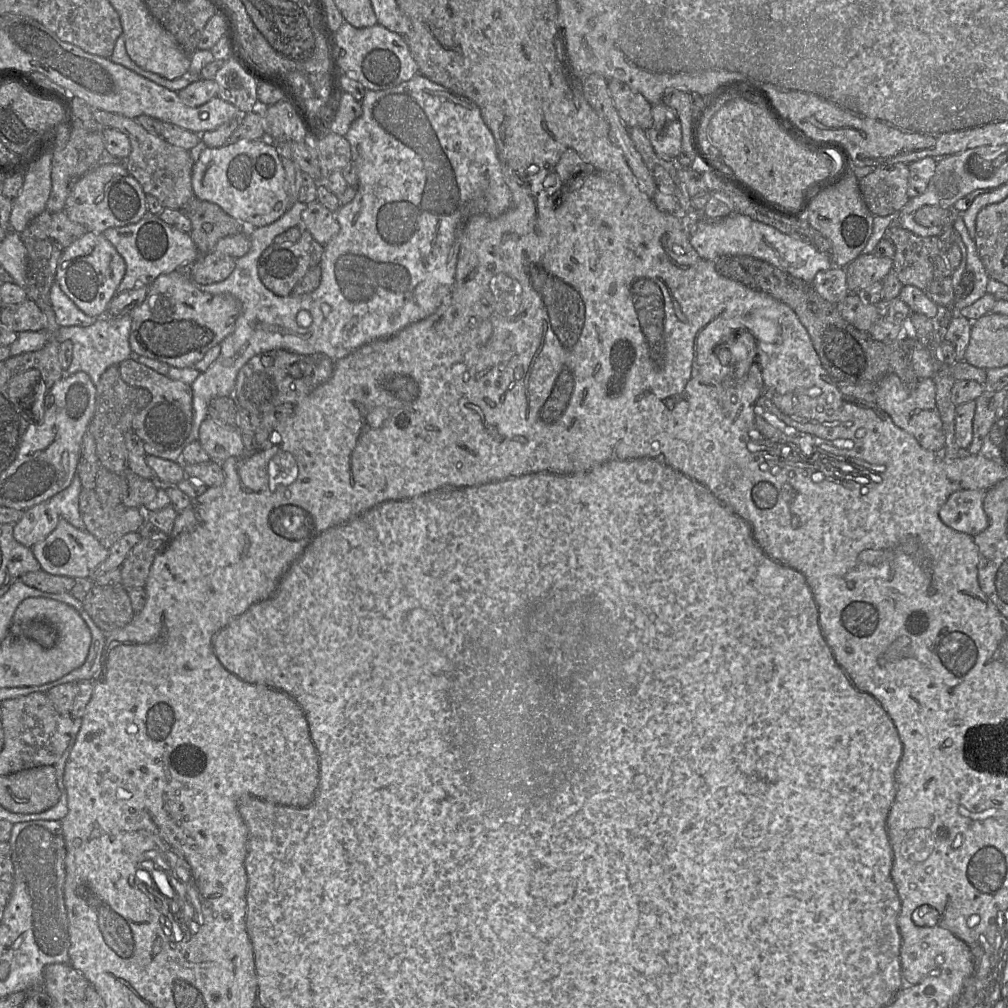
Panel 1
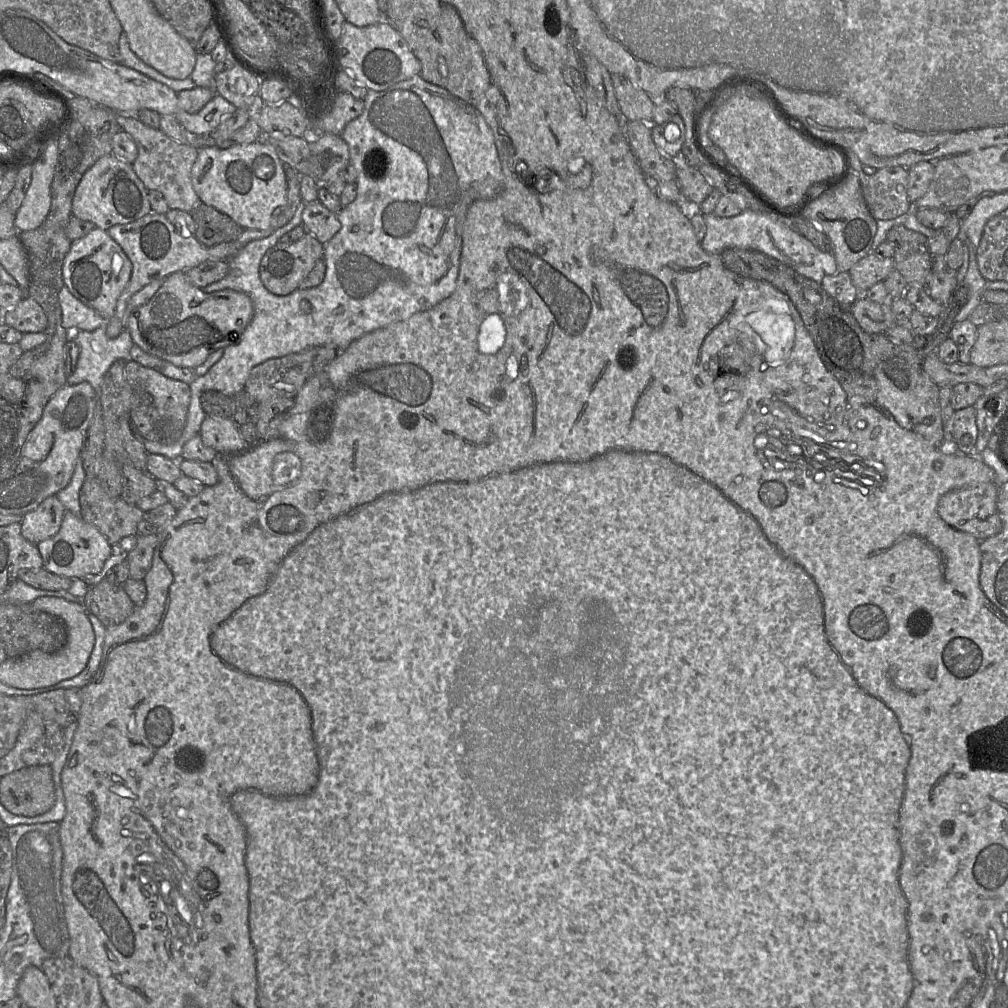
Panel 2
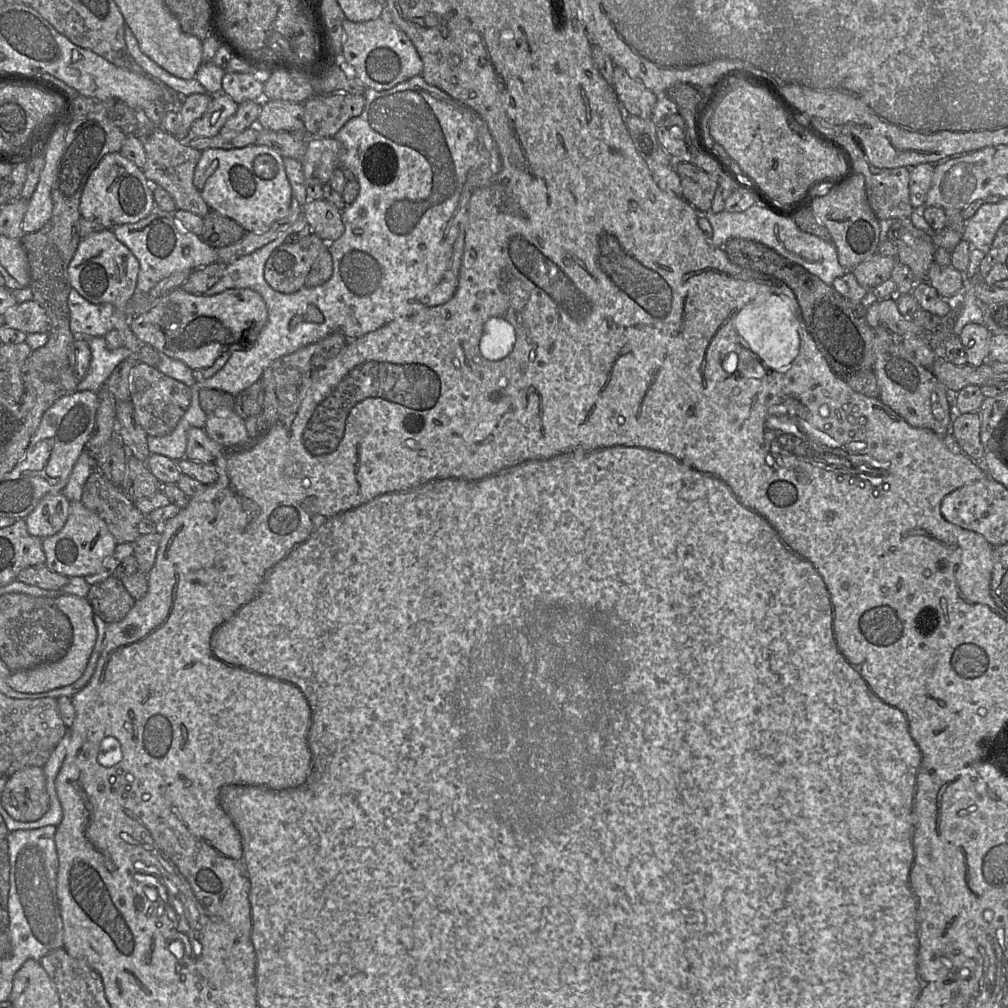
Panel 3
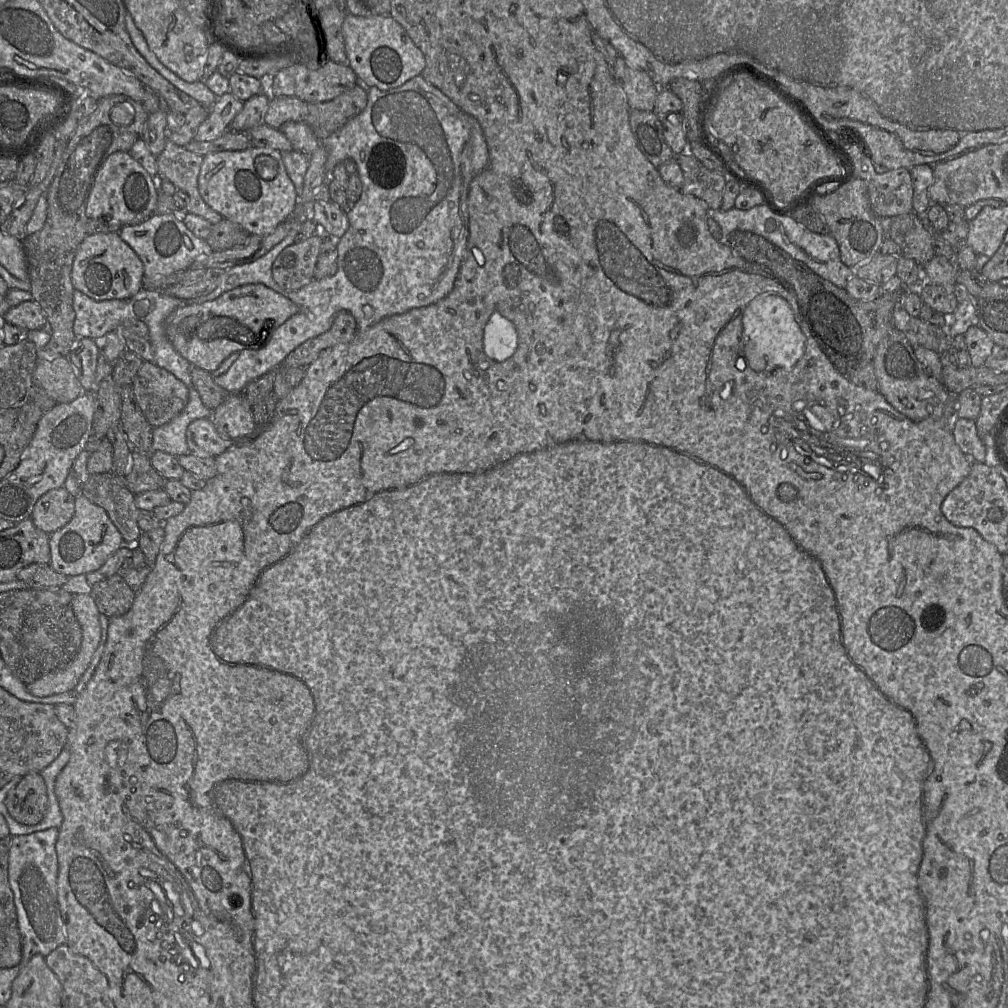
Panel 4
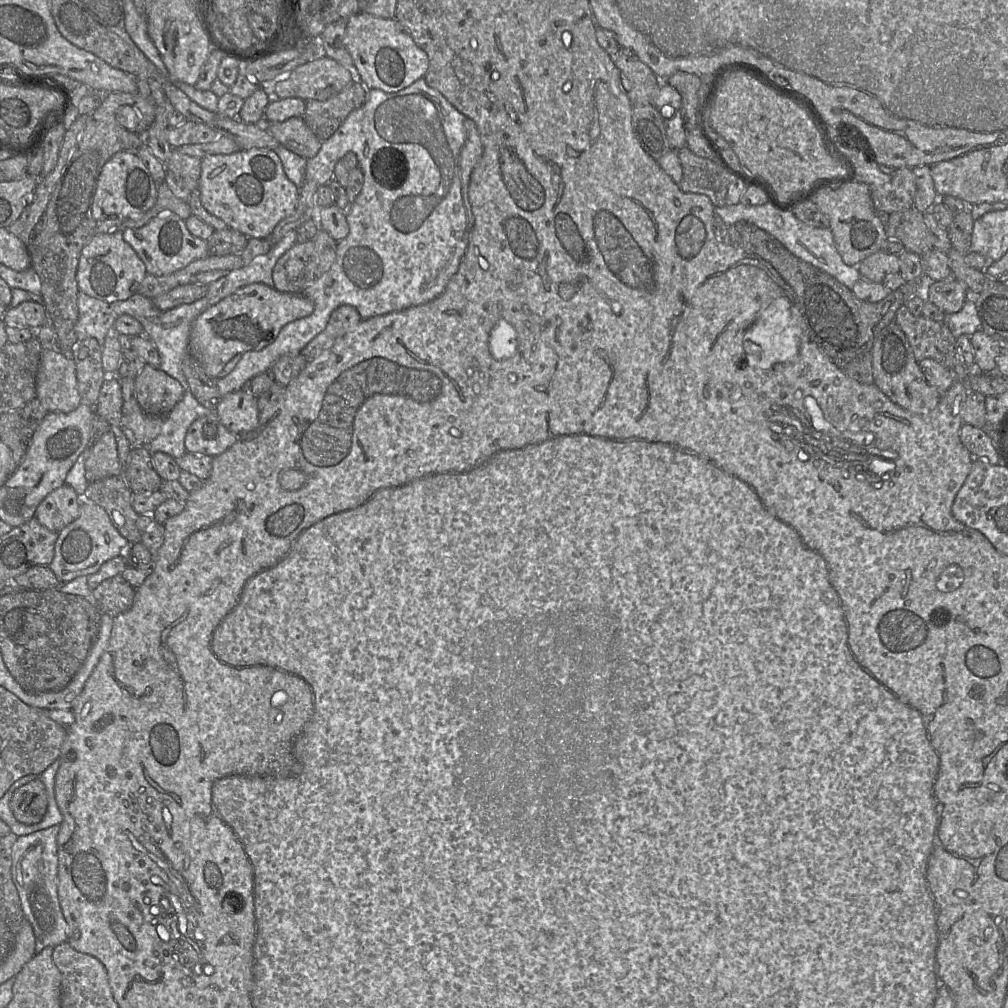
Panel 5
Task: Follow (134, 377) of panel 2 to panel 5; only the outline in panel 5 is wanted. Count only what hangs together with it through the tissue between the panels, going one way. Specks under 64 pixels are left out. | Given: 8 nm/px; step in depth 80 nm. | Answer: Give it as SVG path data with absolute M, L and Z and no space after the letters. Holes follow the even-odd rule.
M145 364L135 377L136 400L150 415L166 416L182 399L184 389L160 367Z

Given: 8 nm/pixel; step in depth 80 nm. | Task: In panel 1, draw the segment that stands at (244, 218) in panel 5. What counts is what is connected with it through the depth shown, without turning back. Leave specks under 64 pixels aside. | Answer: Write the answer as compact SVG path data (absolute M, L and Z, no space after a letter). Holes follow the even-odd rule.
M265 133L261 140L241 139L222 147L201 147L195 152L191 183L195 197L218 205L249 228L269 225L289 209L281 157L274 140Z

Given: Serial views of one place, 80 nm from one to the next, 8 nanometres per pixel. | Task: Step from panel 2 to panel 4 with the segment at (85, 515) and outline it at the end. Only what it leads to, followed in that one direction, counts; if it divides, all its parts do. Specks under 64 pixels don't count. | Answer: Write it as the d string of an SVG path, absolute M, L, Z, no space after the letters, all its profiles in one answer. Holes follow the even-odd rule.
M114 472L90 474L82 495L107 512L124 543L137 543L142 533L138 526L142 511L135 504L135 494L128 488L125 476Z

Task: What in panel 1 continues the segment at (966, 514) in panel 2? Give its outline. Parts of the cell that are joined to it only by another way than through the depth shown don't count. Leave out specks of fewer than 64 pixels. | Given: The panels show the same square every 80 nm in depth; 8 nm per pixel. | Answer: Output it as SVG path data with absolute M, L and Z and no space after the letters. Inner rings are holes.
M962 489L953 492L939 510L940 519L950 528L975 536L984 531L989 520L983 508L986 490Z

